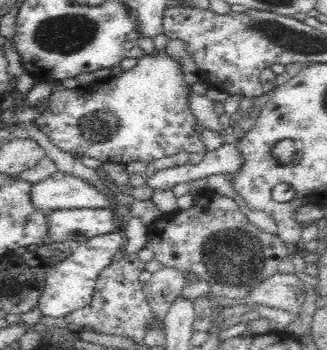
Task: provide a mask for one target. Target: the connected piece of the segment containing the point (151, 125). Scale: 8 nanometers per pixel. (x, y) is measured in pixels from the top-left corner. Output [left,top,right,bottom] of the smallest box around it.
[33,54,207,162]

